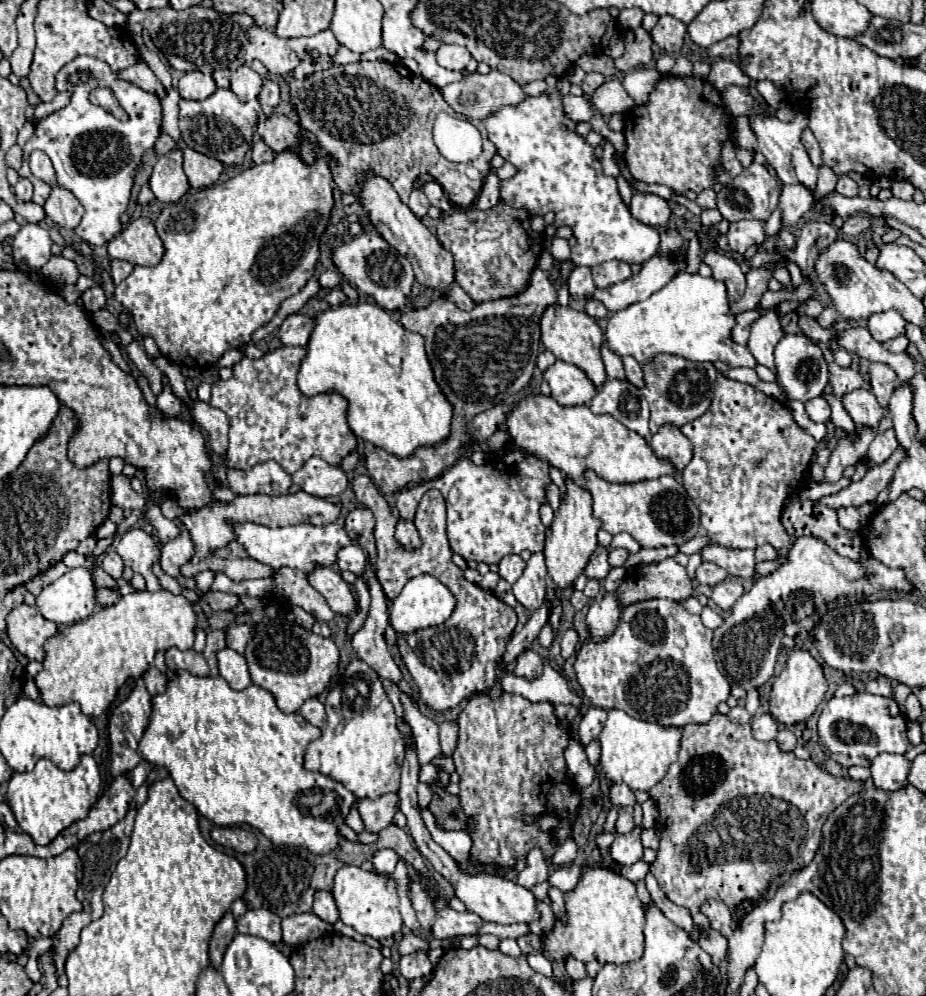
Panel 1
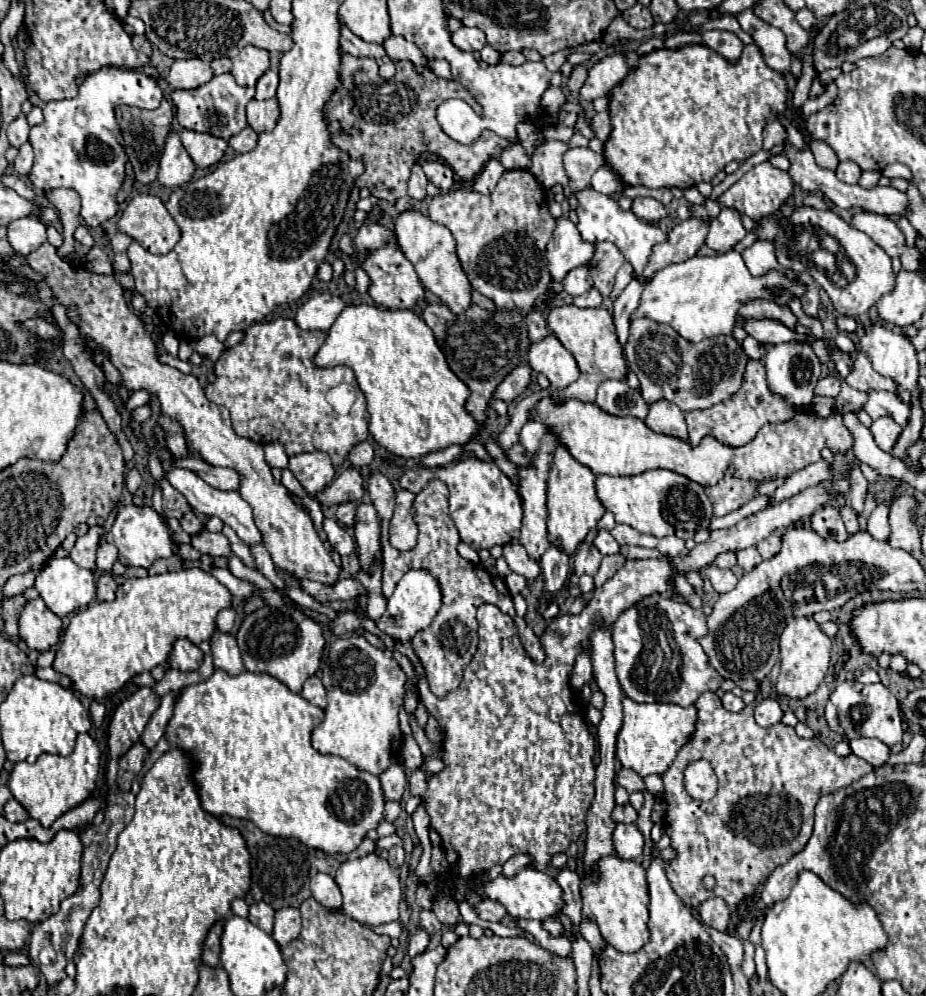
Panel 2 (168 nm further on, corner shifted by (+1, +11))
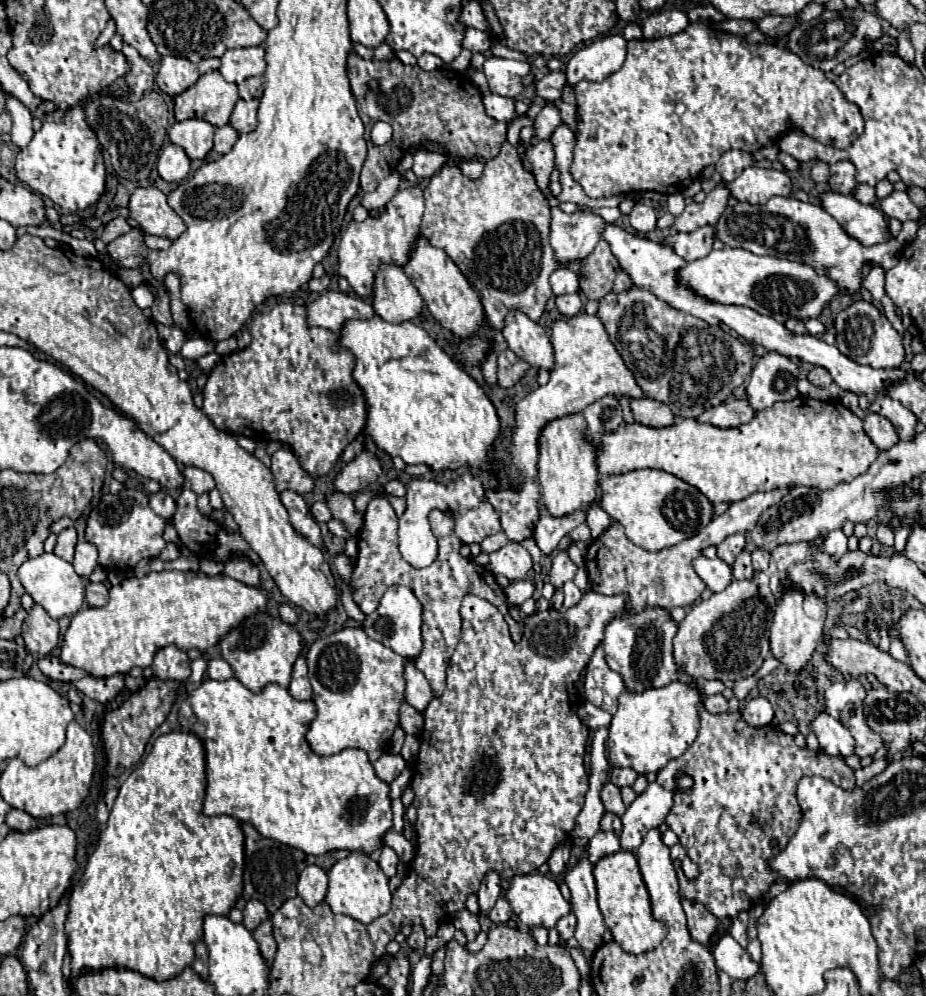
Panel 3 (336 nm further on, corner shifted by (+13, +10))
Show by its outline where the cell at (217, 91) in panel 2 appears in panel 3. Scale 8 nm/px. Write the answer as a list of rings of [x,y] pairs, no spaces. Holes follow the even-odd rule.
[[[218,70],[198,78],[194,86],[174,96],[174,118],[178,122],[200,118],[220,128],[226,126],[234,104],[238,102],[238,88],[222,78]]]

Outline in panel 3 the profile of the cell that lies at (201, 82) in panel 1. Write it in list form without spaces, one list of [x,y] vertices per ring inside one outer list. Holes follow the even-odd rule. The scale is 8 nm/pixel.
[[[164,56],[160,60],[160,68],[156,74],[156,84],[162,92],[168,96],[176,96],[190,88],[200,78],[200,72],[196,64],[192,64],[188,58],[178,56]]]

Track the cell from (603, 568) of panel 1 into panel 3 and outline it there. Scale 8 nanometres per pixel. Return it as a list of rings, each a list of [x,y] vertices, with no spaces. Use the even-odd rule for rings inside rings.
[[[558,552],[552,560],[552,570],[550,570],[550,582],[560,590],[564,582],[572,580],[578,572],[578,566],[570,560],[568,552]]]

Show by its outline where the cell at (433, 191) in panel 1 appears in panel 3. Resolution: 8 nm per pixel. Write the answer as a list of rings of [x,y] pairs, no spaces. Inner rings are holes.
[[[418,150],[418,152],[414,154],[412,172],[414,172],[418,178],[430,178],[430,176],[434,176],[446,162],[448,162],[448,156],[444,156],[444,154],[428,152],[428,150]]]

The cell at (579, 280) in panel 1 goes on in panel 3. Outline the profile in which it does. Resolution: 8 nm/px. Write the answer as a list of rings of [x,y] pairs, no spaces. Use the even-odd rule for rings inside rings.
[[[558,268],[550,276],[550,286],[552,286],[552,292],[556,296],[578,292],[580,290],[578,288],[578,274],[572,272],[570,268]]]

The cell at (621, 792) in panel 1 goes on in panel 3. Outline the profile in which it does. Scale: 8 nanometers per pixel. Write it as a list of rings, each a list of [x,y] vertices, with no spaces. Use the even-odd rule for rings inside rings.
[[[612,768],[610,770],[610,782],[616,784],[618,788],[632,786],[636,778],[638,778],[638,774],[634,770],[630,770],[630,768]]]

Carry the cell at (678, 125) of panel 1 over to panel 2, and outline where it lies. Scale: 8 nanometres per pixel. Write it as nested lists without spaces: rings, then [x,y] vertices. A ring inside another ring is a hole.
[[[686,45],[682,49],[656,49],[648,55],[642,55],[638,65],[632,67],[628,71],[628,75],[614,87],[610,89],[608,93],[608,99],[610,99],[610,121],[612,121],[612,133],[610,133],[610,139],[606,141],[604,145],[604,163],[608,167],[612,167],[612,171],[618,175],[618,179],[628,185],[628,187],[636,187],[636,185],[644,185],[644,187],[650,187],[650,189],[660,189],[660,187],[678,187],[678,189],[688,189],[692,185],[698,185],[700,181],[712,181],[712,177],[724,169],[726,163],[730,161],[744,161],[748,157],[752,157],[754,153],[758,153],[762,149],[762,131],[764,127],[770,123],[770,121],[776,121],[778,117],[782,117],[788,109],[788,85],[786,85],[786,79],[782,73],[770,69],[766,63],[764,63],[764,57],[758,49],[758,45],[746,45],[744,51],[742,51],[742,57],[736,61],[736,63],[730,63],[726,61],[720,53],[712,51],[710,47],[706,45]]]

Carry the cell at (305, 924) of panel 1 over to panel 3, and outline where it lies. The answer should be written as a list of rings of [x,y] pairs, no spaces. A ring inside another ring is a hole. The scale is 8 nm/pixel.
[[[266,918],[252,934],[254,934],[254,938],[256,938],[258,946],[260,946],[260,952],[266,958],[266,962],[272,964],[274,954],[276,954],[276,938],[274,938],[274,932],[272,932],[272,920]]]

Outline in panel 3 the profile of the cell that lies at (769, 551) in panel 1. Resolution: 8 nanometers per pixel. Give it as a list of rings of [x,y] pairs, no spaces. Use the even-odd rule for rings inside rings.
[[[756,548],[752,552],[752,566],[754,566],[754,570],[766,570],[768,568],[768,560],[770,560],[770,552],[766,552],[762,548]]]

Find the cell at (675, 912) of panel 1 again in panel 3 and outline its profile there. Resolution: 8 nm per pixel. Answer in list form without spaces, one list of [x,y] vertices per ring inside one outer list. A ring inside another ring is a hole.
[[[726,934],[720,942],[718,942],[718,950],[712,952],[716,958],[716,966],[720,970],[724,970],[730,978],[738,978],[738,980],[746,980],[752,978],[760,966],[756,962],[750,960],[748,952],[730,936]]]

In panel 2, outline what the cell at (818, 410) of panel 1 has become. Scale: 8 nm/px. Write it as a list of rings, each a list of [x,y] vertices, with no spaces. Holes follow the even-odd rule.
[[[828,375],[828,377],[820,379],[814,393],[816,395],[826,395],[826,397],[836,397],[840,393],[840,379],[836,375]]]

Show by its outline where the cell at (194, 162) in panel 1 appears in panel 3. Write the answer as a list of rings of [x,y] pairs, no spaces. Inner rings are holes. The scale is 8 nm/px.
[[[190,118],[186,122],[176,122],[168,130],[168,138],[172,144],[184,148],[184,152],[190,160],[202,160],[212,150],[214,130],[216,128],[210,126],[208,122]]]

